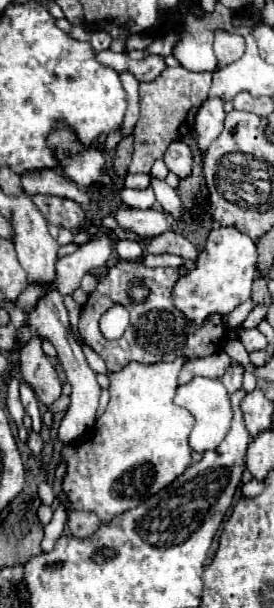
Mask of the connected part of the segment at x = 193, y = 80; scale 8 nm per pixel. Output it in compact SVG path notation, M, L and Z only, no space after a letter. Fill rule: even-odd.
M181 65L167 67L157 79L149 83L139 83L141 117L133 131L135 143L133 143L133 161L129 165L129 173L149 173L153 161L163 157L171 141L183 139L193 131L197 109L207 99L209 85L211 85L211 73L193 73Z

